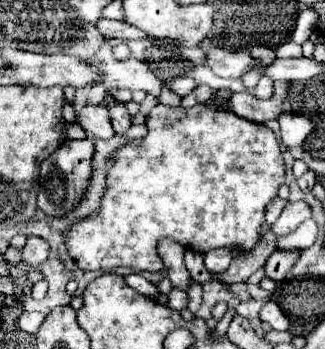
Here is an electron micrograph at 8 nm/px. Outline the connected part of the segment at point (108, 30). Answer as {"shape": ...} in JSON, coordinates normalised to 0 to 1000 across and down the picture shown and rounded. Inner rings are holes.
{"shape":[[[314,57],[314,63],[302,63],[302,86],[338,115],[437,115],[437,109],[462,109],[449,92],[418,86],[394,63],[369,63],[369,57]]]}

